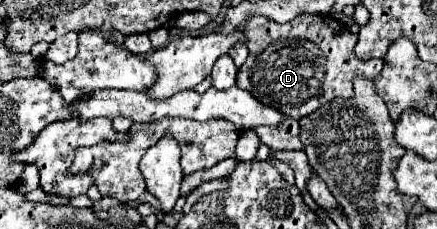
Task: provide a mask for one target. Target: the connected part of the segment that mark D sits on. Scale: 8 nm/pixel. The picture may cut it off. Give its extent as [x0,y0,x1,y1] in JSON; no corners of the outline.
[237,16,383,120]

